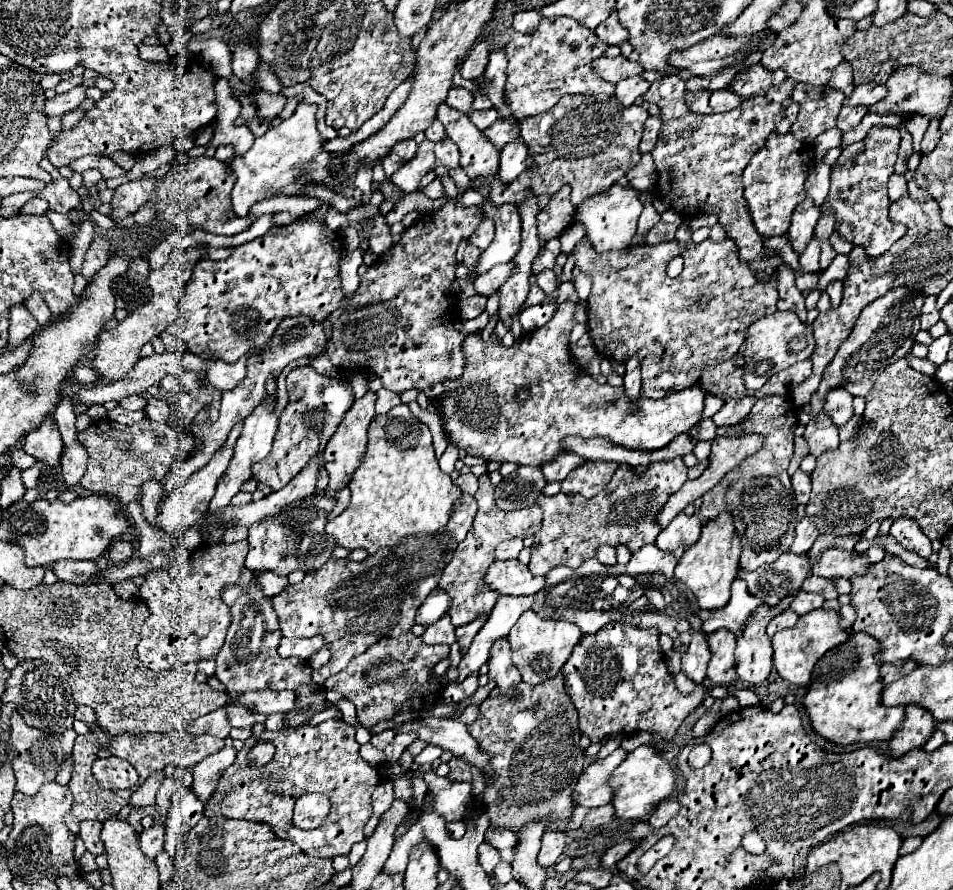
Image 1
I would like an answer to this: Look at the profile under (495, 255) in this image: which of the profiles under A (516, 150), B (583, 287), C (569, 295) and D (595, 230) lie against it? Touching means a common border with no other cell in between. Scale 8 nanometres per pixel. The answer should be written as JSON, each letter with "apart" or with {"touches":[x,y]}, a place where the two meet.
{"A":"apart","B":"apart","C":"apart","D":"apart"}

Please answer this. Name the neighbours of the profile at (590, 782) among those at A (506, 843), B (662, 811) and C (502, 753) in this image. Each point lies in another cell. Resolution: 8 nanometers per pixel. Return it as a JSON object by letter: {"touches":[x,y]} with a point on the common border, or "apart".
{"A":"apart","B":"apart","C":{"touches":[577,784]}}

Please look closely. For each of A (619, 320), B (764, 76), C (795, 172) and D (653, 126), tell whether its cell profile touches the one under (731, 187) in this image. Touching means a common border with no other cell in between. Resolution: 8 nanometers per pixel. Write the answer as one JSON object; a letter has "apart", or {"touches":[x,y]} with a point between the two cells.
{"A":{"touches":[754,270]},"B":{"touches":[753,96]},"C":{"touches":[743,188]},"D":{"touches":[658,133]}}

